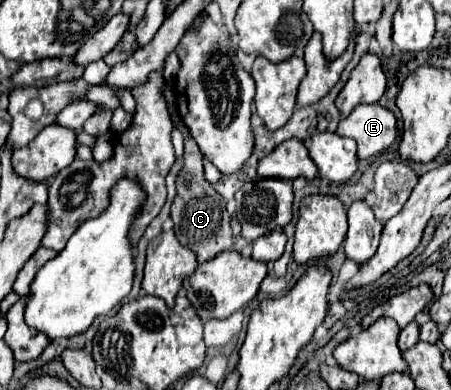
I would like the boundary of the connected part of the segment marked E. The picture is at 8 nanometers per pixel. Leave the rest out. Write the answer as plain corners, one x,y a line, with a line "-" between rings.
357,105
349,117
341,119
337,131
341,137
351,137
357,141
357,157
369,159
391,147
397,139
397,119
395,115
375,105

